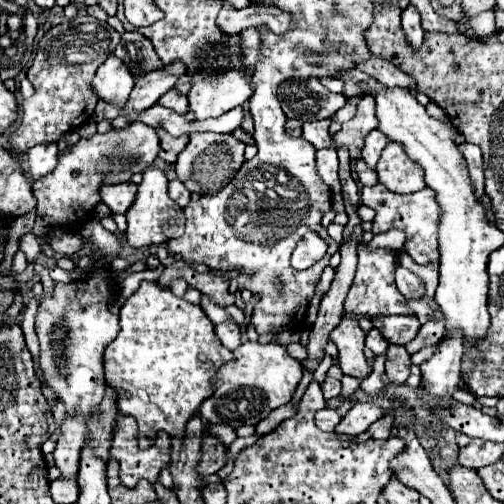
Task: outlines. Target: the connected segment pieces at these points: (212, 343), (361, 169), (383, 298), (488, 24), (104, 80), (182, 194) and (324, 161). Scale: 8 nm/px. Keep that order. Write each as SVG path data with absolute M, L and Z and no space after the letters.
M141 282L139 290L129 296L121 308L121 330L117 338L105 348L105 380L119 394L119 412L135 416L139 422L139 436L155 438L157 432L163 430L169 436L181 438L189 418L193 418L201 402L215 392L211 380L217 370L231 358L233 354L215 338L213 322L201 306L177 298L169 288L161 288L157 282Z
M357 160L355 162L355 170L357 170L357 176L359 176L359 182L363 186L375 186L379 180L377 180L377 172L369 166L365 166L363 160Z
M367 244L357 246L357 272L353 278L353 284L349 288L349 294L345 298L345 312L357 312L365 318L386 315L415 315L407 306L407 300L401 296L401 292L395 286L395 268L397 268L397 256L391 248L375 248L369 250Z
M491 10L485 12L485 14L479 14L477 18L473 18L473 22L469 22L469 26L475 30L475 34L479 38L497 32L497 28L495 28L495 14Z
M111 54L99 68L93 78L93 88L99 94L99 98L107 100L109 104L125 104L131 90L133 90L133 76L129 68Z
M173 180L173 182L169 182L169 196L171 196L181 208L185 208L185 206L189 204L189 196L191 196L191 192L183 186L183 182Z
M335 146L317 150L317 170L319 170L319 176L323 178L323 182L335 194L343 196L343 188L341 188L341 182L339 182L339 176L337 176L337 166L339 166L339 160L337 160Z

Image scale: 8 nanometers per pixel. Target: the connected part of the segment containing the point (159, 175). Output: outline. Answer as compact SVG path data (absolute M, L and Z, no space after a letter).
M149 166L143 172L143 182L139 184L137 200L129 208L127 216L127 242L131 248L143 248L151 244L163 244L171 238L179 238L185 230L183 210L167 196L167 178L161 170Z

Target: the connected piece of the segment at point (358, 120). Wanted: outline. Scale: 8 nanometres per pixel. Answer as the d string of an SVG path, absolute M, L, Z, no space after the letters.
M365 94L361 102L357 104L357 114L343 124L341 132L333 136L335 146L347 146L349 154L353 160L361 158L361 150L365 144L365 136L377 128L377 118L375 118L375 98L371 94Z

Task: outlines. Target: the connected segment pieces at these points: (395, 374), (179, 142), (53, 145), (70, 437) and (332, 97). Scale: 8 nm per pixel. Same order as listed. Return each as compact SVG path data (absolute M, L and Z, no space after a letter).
M389 346L387 360L385 360L385 372L389 380L395 384L403 384L411 374L411 354L405 350L405 346Z
M157 126L155 132L157 132L159 144L161 144L159 158L165 160L167 164L175 164L179 152L181 152L181 150L187 146L187 142L189 142L189 136L183 134L183 136L177 136L177 138L175 138L175 136L171 136L167 130L163 130L161 126Z
M49 142L49 144L37 144L27 152L27 166L29 166L29 174L33 180L49 174L55 166L57 166L57 142Z
M67 414L61 424L61 436L57 440L57 450L53 452L55 456L55 466L61 470L63 478L75 478L79 470L79 454L85 442L85 422L81 418Z
M319 78L285 80L279 86L279 102L287 118L301 122L331 118L347 104L343 94L333 94L321 86Z

